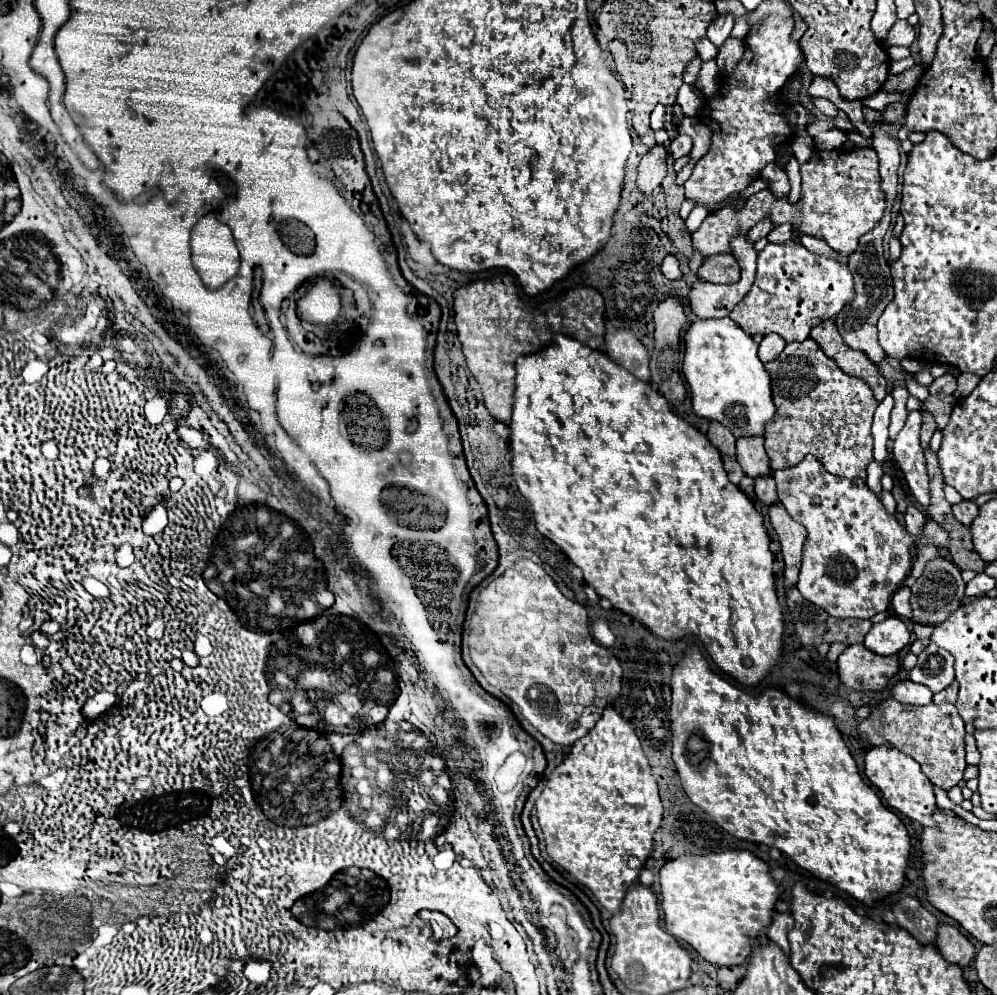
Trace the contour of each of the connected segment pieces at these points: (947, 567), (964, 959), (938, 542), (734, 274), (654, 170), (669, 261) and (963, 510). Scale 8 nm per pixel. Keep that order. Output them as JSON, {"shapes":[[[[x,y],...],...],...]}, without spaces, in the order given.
{"shapes":[[[[938,556],[934,558],[932,562],[926,564],[922,576],[916,580],[916,584],[912,584],[912,596],[910,596],[910,604],[912,604],[912,610],[914,610],[914,620],[918,624],[940,624],[942,620],[946,620],[946,616],[950,616],[954,610],[960,608],[960,602],[964,598],[964,580],[960,576],[960,570],[958,566],[944,558],[944,556]]],[[[940,924],[938,936],[940,936],[938,938],[938,950],[940,950],[942,958],[946,962],[956,964],[962,970],[966,970],[974,958],[974,946],[970,944],[970,940],[948,924]]],[[[926,518],[926,526],[924,526],[924,540],[926,542],[932,542],[934,546],[938,548],[946,548],[946,544],[950,542],[948,534],[932,520],[932,518]]],[[[718,254],[706,258],[704,266],[698,270],[698,278],[714,284],[734,284],[740,280],[740,268],[732,254]]],[[[656,144],[640,162],[638,166],[638,188],[644,192],[644,194],[652,194],[660,182],[664,180],[666,176],[666,158],[668,158],[668,152],[664,148],[664,144]]],[[[666,256],[664,258],[664,262],[662,262],[662,274],[668,280],[680,280],[682,278],[682,272],[678,268],[678,260],[674,256]]],[[[962,500],[952,510],[954,510],[954,518],[964,526],[970,526],[974,516],[978,516],[978,506],[974,502],[970,502],[970,500]]]]}

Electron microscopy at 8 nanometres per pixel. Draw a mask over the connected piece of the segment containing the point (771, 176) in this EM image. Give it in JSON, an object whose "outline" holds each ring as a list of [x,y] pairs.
{"outline":[[[770,164],[764,168],[762,178],[770,182],[770,190],[778,196],[778,198],[786,198],[790,194],[790,182],[784,170],[780,170],[776,164]]]}

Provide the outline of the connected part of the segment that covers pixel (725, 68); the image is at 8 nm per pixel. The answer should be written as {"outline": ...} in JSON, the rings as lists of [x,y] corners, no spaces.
{"outline":[[[728,38],[726,40],[726,46],[718,50],[718,56],[716,56],[716,62],[718,62],[718,68],[722,74],[728,74],[736,68],[736,64],[740,62],[744,54],[744,44],[740,38]]]}

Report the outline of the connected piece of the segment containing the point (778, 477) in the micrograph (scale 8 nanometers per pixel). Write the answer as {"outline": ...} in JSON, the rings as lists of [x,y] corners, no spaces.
{"outline":[[[806,456],[800,464],[784,470],[776,470],[774,474],[778,500],[788,510],[788,514],[806,528],[806,542],[802,550],[802,570],[798,578],[800,594],[812,604],[824,608],[830,616],[838,618],[872,618],[878,612],[884,612],[890,606],[892,594],[906,580],[912,566],[912,548],[916,540],[908,534],[908,530],[888,512],[882,502],[874,496],[874,492],[860,478],[838,478],[814,458]]]}

